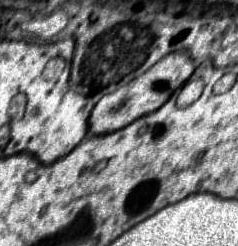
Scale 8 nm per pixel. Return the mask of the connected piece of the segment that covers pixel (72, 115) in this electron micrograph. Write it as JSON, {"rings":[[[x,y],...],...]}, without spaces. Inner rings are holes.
{"rings":[[[58,40],[42,46],[32,44],[30,54],[38,54],[38,76],[36,76],[38,80],[32,82],[34,84],[32,96],[28,96],[28,100],[24,103],[26,114],[34,106],[40,106],[40,116],[38,116],[38,124],[16,126],[16,154],[30,152],[42,164],[52,164],[58,158],[72,152],[88,132],[88,118],[94,108],[94,102],[70,90],[68,78],[70,78],[70,60],[74,54],[72,46],[74,46],[72,40]]]}

